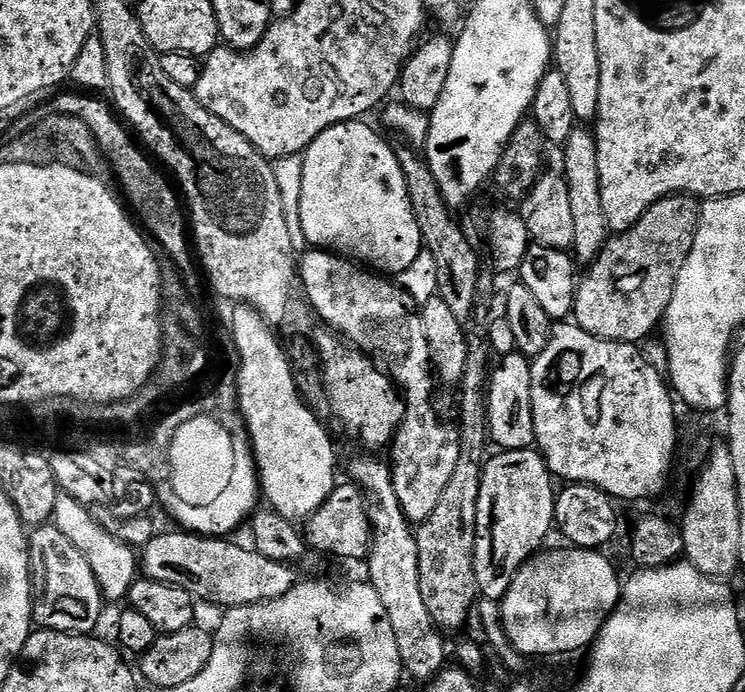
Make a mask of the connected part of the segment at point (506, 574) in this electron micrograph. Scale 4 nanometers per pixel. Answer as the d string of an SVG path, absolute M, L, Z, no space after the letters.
M535 447L522 450L500 450L489 455L484 462L482 486L478 494L478 526L476 527L476 545L474 546L474 578L476 591L492 602L498 602L510 590L514 574L545 547L544 539L548 531L553 531L558 507L557 489L552 489L554 477L548 470L548 464Z

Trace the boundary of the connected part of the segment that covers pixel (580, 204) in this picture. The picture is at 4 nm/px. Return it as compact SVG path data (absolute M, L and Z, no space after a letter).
M578 126L562 146L564 169L562 175L570 190L570 207L574 217L574 242L571 251L581 265L591 265L610 235L606 214L602 210L602 182L598 182L598 146L593 129Z

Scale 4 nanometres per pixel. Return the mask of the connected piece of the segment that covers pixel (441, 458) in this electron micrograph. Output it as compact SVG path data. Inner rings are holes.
M308 250L298 260L298 280L302 285L302 292L308 295L308 304L325 320L327 327L335 335L343 338L352 347L363 352L370 360L375 360L385 372L396 381L404 397L404 421L400 423L400 430L396 439L390 445L392 460L392 481L394 494L398 494L398 502L406 514L408 523L418 526L434 514L438 507L438 498L446 490L450 478L454 475L454 468L458 466L460 454L460 429L455 423L443 424L436 408L432 405L432 382L434 371L432 365L432 350L426 338L426 327L418 311L418 305L413 300L411 291L403 292L396 284L391 284L391 279L361 266L337 253L323 250Z

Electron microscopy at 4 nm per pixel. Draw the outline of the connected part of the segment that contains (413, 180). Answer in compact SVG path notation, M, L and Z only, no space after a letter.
M412 146L396 148L398 166L402 166L402 178L406 178L406 190L410 194L410 206L418 222L423 247L432 255L436 263L436 288L440 298L450 306L451 313L461 322L468 322L476 308L476 299L480 296L480 260L476 257L476 248L468 241L466 233L455 220L453 209L442 198L438 182L430 170L427 159L416 152Z

